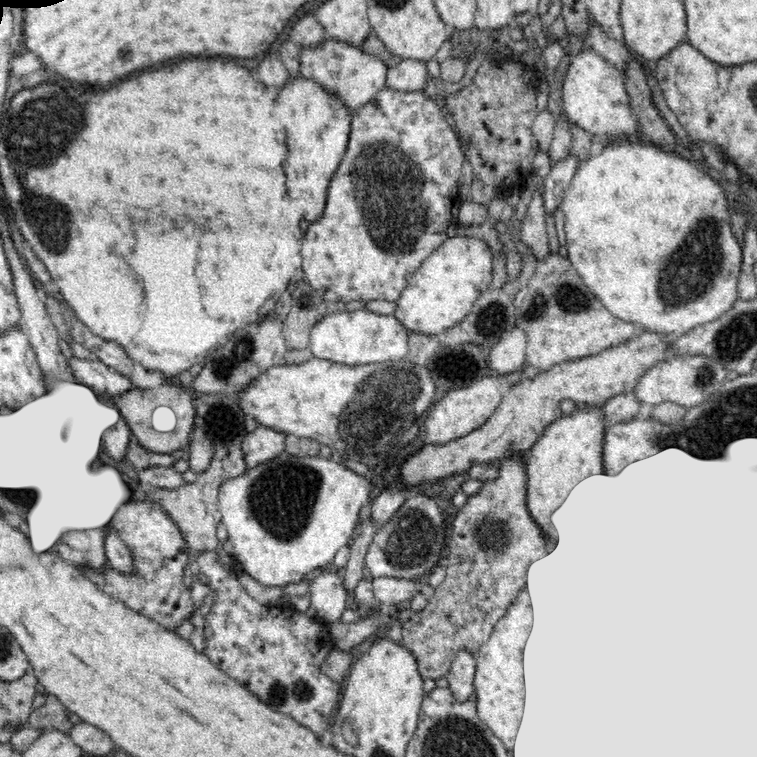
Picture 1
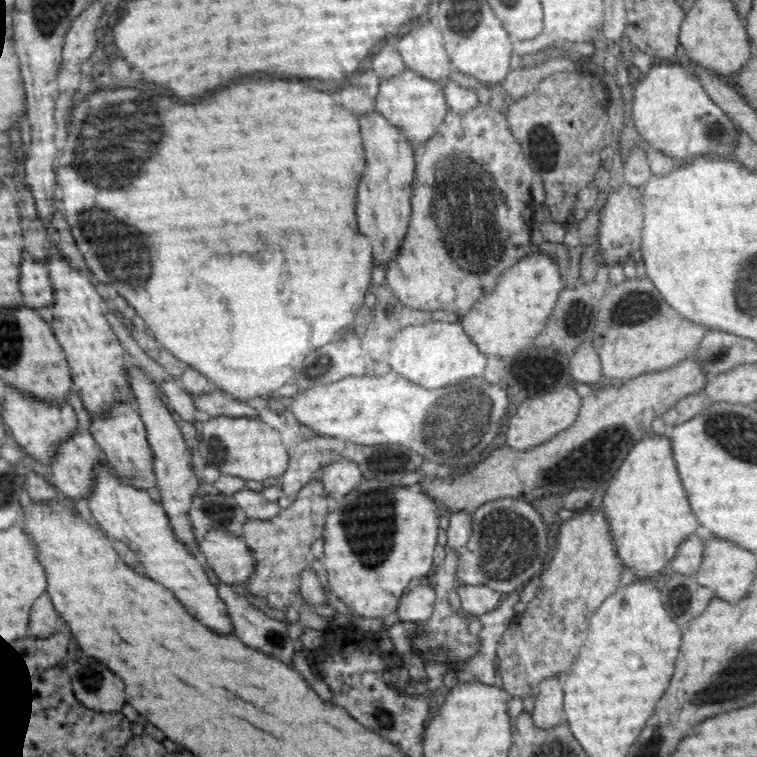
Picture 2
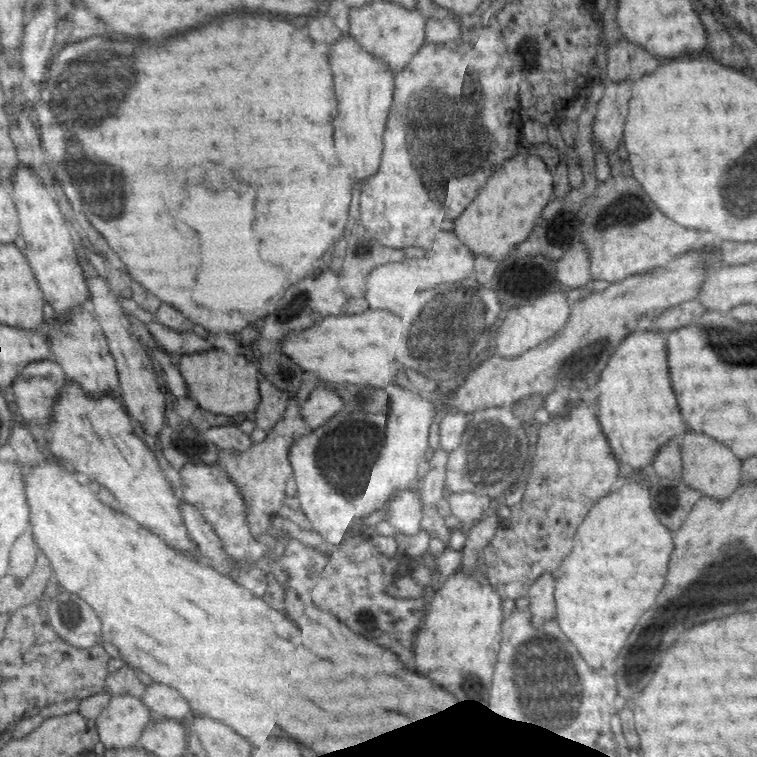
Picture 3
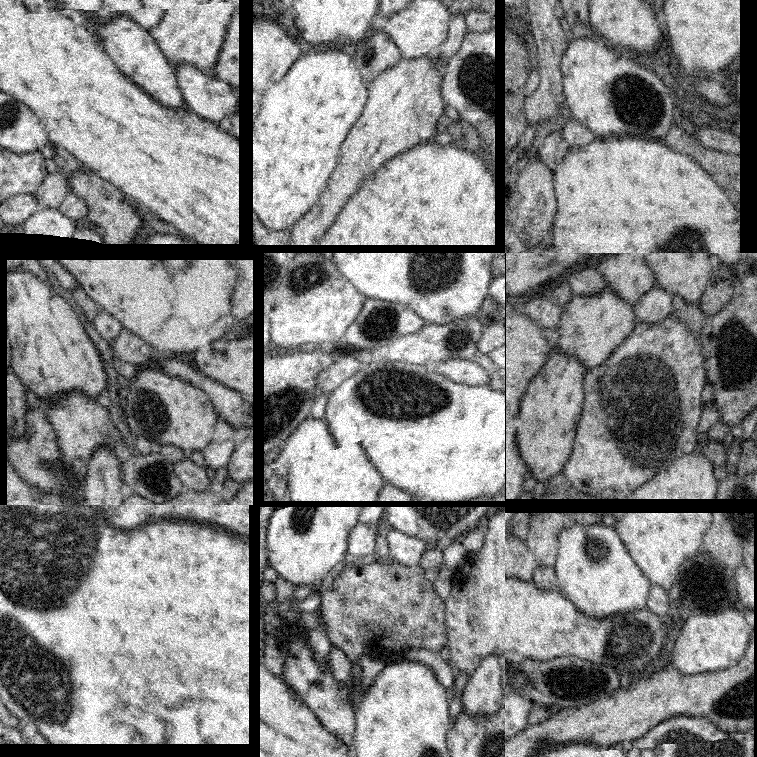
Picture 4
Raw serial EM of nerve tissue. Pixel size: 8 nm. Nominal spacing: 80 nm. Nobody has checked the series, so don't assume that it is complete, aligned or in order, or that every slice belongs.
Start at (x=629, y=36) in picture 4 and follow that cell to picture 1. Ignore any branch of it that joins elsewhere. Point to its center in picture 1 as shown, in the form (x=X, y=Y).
(x=653, y=12)

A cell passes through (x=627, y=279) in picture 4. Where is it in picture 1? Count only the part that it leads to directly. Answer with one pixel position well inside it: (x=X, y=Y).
(x=345, y=17)

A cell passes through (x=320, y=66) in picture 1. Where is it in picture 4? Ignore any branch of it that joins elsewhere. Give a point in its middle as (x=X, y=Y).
(x=596, y=325)

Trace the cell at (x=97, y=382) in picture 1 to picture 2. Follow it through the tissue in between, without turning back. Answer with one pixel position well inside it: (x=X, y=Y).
(x=219, y=405)

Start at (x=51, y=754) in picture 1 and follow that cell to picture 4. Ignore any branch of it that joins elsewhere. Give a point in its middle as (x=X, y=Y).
(x=49, y=230)

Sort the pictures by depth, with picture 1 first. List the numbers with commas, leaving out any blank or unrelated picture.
1, 3, 2, 4

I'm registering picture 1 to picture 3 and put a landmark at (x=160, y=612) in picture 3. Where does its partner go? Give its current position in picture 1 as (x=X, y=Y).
(x=84, y=651)

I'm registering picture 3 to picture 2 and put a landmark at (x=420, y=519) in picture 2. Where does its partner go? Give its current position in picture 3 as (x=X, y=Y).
(x=403, y=425)

